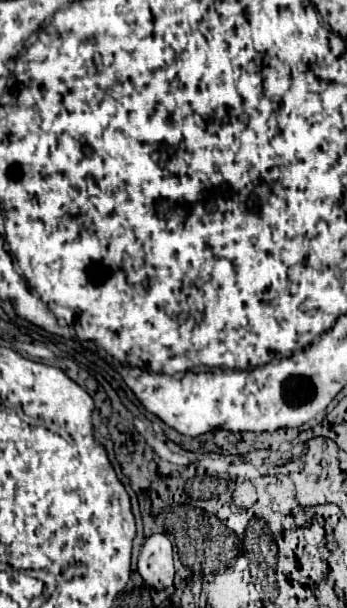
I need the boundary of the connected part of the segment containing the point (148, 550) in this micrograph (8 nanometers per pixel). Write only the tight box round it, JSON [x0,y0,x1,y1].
[139,535,173,591]

